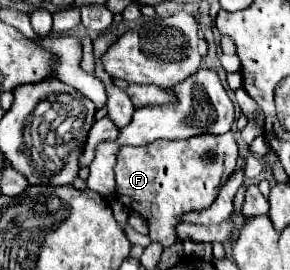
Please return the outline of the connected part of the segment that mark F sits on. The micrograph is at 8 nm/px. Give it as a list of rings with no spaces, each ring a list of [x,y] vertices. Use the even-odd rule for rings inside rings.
[[[232,131],[226,135],[200,135],[184,141],[160,139],[144,147],[120,147],[114,167],[116,195],[122,205],[148,221],[148,237],[168,249],[176,241],[180,217],[210,207],[222,189],[222,167],[226,183],[236,171],[236,163],[238,145]]]

